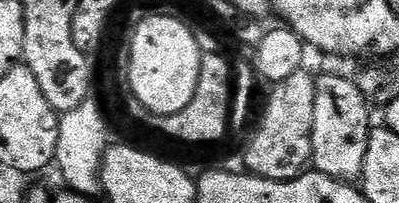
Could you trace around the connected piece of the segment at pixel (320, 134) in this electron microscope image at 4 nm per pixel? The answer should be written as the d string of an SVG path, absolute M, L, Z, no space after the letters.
M324 74L316 78L316 95L314 96L314 128L312 129L311 169L318 174L325 174L339 182L356 184L363 179L368 147L368 106L369 99L364 97L359 85L340 74Z

